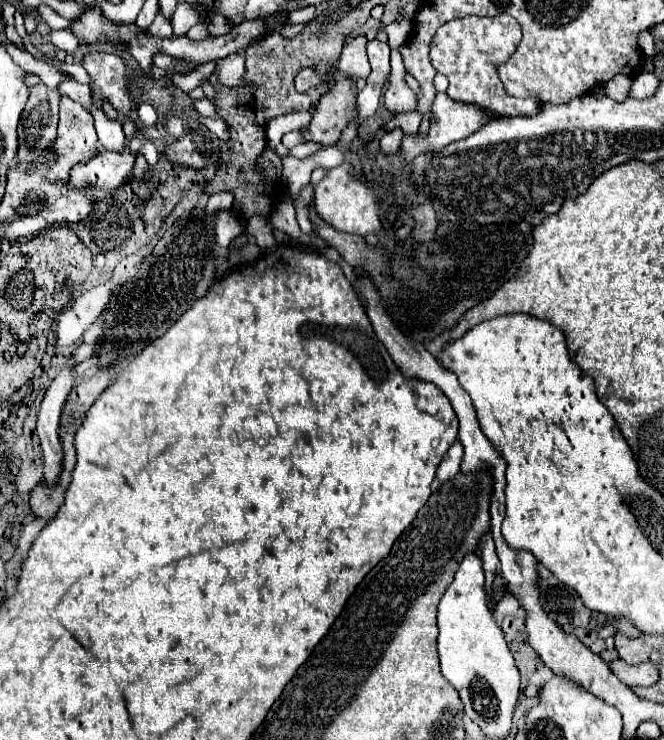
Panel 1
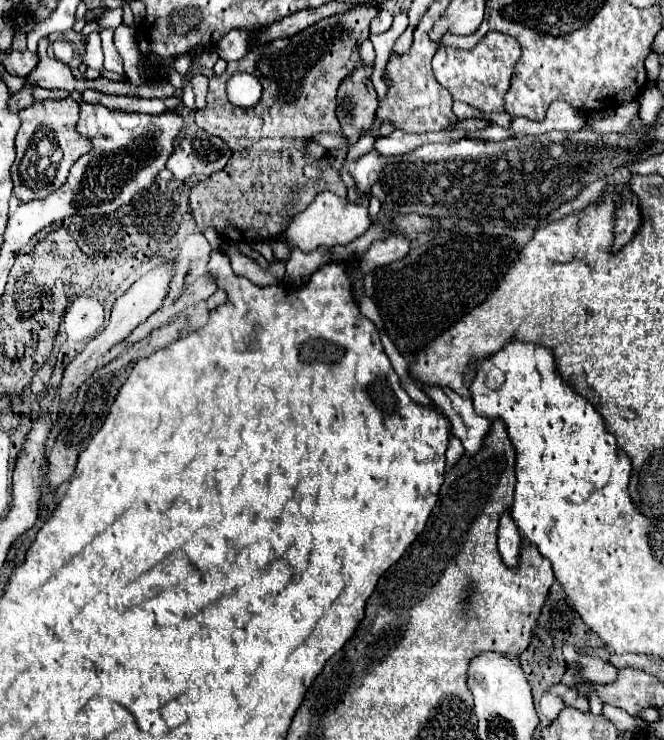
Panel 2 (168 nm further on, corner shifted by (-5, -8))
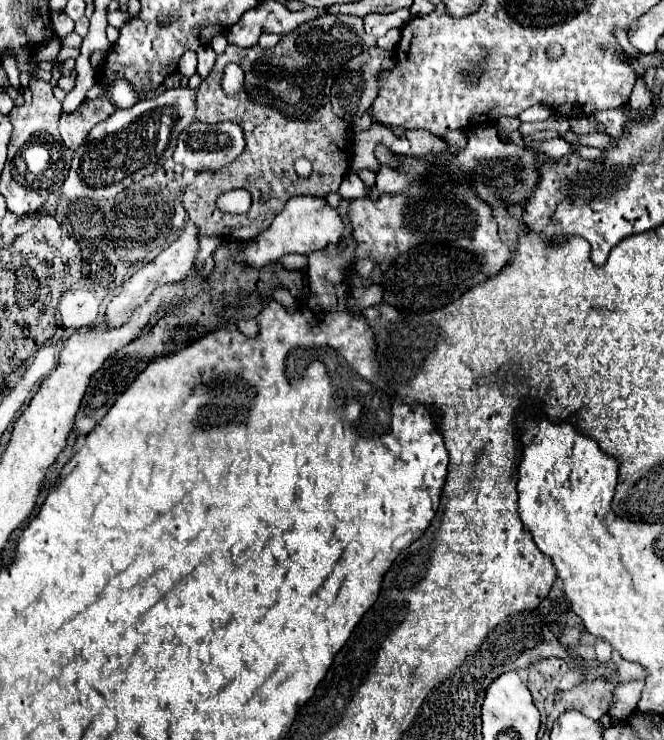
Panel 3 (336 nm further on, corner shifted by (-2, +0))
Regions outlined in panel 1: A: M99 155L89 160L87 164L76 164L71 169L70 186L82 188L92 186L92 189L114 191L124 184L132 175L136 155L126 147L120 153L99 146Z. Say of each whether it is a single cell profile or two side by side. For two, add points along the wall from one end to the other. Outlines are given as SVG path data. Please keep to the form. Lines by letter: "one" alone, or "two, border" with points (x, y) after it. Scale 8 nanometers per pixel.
A: one

